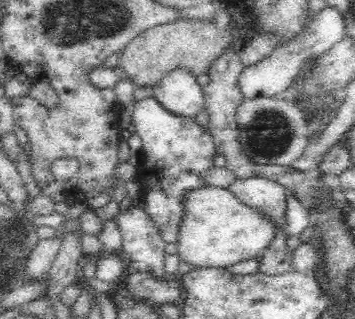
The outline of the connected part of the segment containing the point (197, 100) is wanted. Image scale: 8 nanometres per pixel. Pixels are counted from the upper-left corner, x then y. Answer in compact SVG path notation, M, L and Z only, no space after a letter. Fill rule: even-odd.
M189 70L170 71L153 90L153 97L170 114L194 119L205 111L202 87Z

